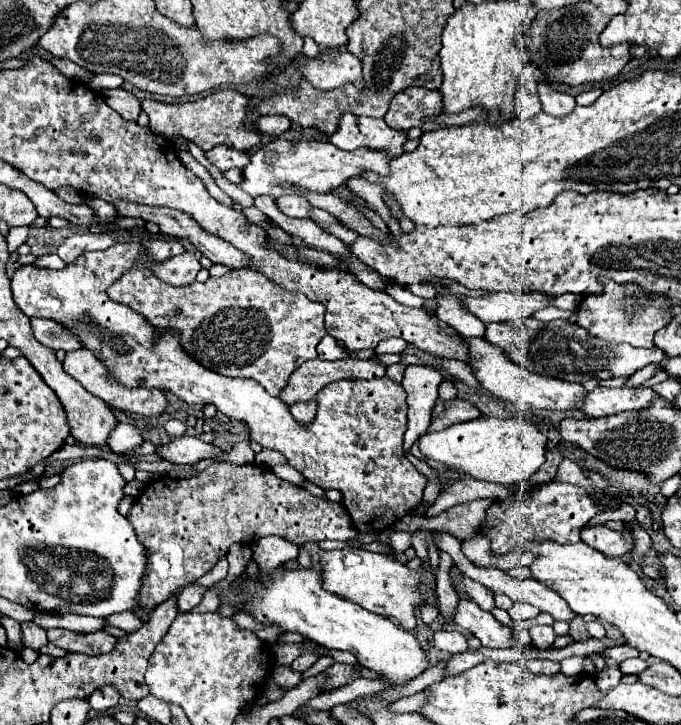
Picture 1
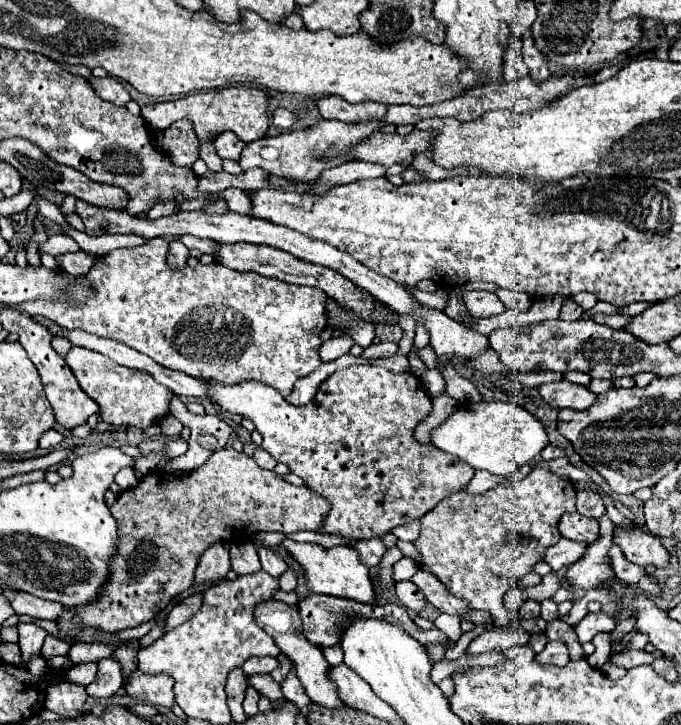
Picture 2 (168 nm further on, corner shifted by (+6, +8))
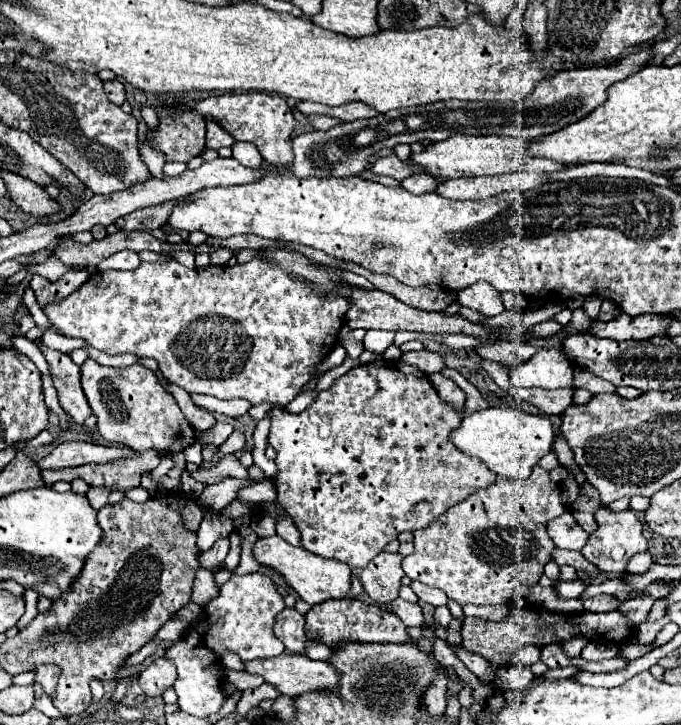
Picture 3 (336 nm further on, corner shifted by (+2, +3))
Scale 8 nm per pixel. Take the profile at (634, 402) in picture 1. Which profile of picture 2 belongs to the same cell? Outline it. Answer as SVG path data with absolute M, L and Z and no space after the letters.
M568 380L542 384L538 386L538 392L546 404L558 406L558 408L572 408L572 410L586 410L596 400L596 394L590 392L586 386L580 386Z

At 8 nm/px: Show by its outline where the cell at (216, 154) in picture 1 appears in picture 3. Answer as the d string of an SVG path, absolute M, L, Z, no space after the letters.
M234 143L232 145L232 157L242 163L244 167L260 167L262 165L262 155L258 153L258 149L252 145L252 143Z

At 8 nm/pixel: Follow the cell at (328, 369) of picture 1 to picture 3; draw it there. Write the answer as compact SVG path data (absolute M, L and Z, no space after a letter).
M428 349L404 353L404 355L402 355L402 361L410 363L410 365L418 365L418 369L424 371L426 375L440 373L440 371L446 367L442 355L440 355L440 353L432 353L432 351L428 351Z

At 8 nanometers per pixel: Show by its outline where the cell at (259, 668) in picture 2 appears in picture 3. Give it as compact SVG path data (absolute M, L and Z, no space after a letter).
M282 653L278 657L246 661L244 671L264 677L266 683L270 683L282 695L288 695L288 697L298 697L298 695L310 693L310 691L336 691L338 693L338 679L340 679L338 671L326 661L312 661L304 655L294 655L294 653L286 655L286 653Z

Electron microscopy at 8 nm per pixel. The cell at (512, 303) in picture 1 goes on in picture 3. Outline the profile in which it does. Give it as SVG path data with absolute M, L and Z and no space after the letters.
M478 281L472 287L466 287L464 291L460 291L458 303L464 305L464 307L470 307L470 309L476 309L486 317L498 315L504 309L502 299L500 299L500 291L496 291L486 281Z

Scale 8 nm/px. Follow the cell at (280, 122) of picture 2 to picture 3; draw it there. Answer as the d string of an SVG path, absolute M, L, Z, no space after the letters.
M310 115L308 119L310 119L310 125L312 125L314 129L332 129L332 127L336 127L336 125L342 123L342 121L338 121L338 119L320 117L320 115Z

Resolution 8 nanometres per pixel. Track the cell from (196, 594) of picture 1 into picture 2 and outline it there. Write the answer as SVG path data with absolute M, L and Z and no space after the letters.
M218 542L202 554L192 586L196 588L204 582L216 582L216 580L224 578L230 570L232 570L232 566L230 566L230 556L228 556L228 544Z

